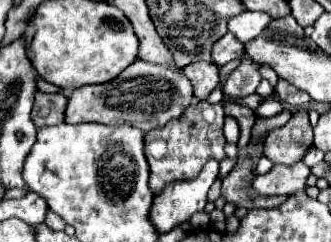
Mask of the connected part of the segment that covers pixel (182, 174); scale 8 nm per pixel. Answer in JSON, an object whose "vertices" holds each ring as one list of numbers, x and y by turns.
{"vertices":[[196,102,186,108,186,112,170,120,164,128,156,128,152,132,146,132,144,136,144,156,148,160,150,168,150,182,154,194,160,194,164,184,174,180,192,180,198,176,200,168,212,158,224,160,224,144,226,138,223,134,224,108,223,105,210,104,210,102]]}

